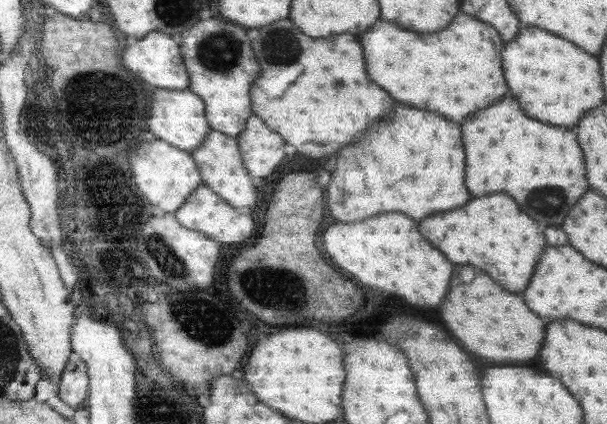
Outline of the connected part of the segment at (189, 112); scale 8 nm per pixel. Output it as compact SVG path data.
M188 88L183 90L157 89L153 92L151 112L147 126L155 138L167 141L177 148L190 153L202 145L206 134L210 133L209 121L206 119L205 101L198 93L191 92Z

